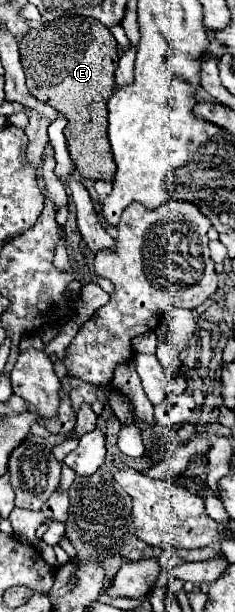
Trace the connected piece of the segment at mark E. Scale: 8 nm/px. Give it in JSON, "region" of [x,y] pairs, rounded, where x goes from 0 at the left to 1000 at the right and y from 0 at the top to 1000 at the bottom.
{"region":[[[243,29],[123,49],[81,69],[81,88],[123,150],[294,196],[277,222],[328,281],[387,294],[481,294],[498,271],[455,225],[455,163],[489,150],[506,85],[464,46],[404,29]]]}

